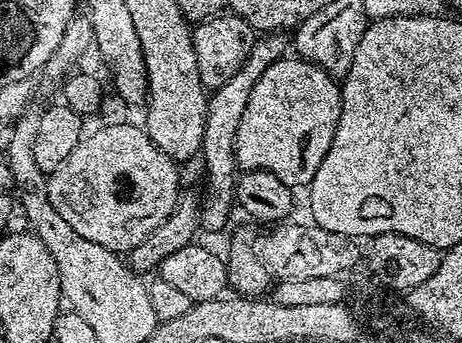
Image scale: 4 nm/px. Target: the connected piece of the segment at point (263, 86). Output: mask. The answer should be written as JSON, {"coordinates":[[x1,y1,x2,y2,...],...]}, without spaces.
{"coordinates":[[283,57,264,69,250,89,249,100,242,116,236,124,232,140,232,155,239,168,247,171,271,171,279,179,289,180,289,175,298,175,303,171,306,177,314,175,322,158,330,147,334,136,334,125,338,121,340,87,329,79,327,72,297,57]]}

